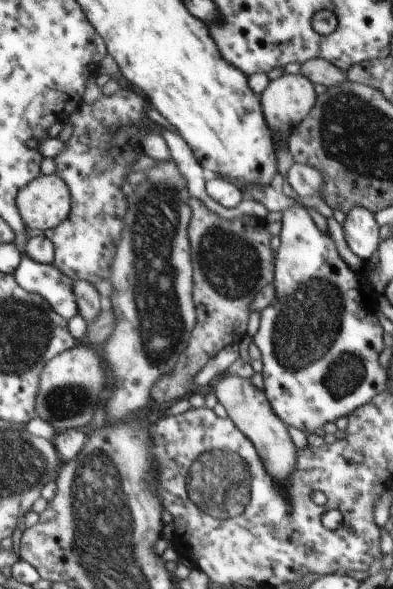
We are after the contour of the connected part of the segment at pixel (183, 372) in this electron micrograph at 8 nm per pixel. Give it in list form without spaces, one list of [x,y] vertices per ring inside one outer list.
[[[190,197],[189,208],[191,218],[188,226],[189,244],[191,244],[191,265],[193,266],[193,290],[192,299],[196,308],[196,324],[191,330],[191,338],[184,350],[179,364],[165,376],[165,382],[155,384],[155,390],[151,390],[151,396],[157,404],[167,404],[173,400],[188,397],[196,388],[193,378],[204,367],[208,360],[215,358],[220,350],[229,344],[240,343],[246,335],[247,321],[251,314],[251,302],[253,298],[273,282],[274,262],[273,252],[269,245],[272,238],[267,230],[265,219],[253,215],[243,215],[232,220],[219,217],[196,197]]]

